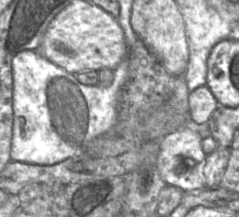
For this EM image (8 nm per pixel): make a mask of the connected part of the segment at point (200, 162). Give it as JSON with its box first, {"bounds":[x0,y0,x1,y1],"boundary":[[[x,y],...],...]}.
{"bounds":[157,125,206,192],"boundary":[[[185,125],[163,138],[157,166],[167,185],[183,192],[202,189],[206,156],[195,127]]]}

